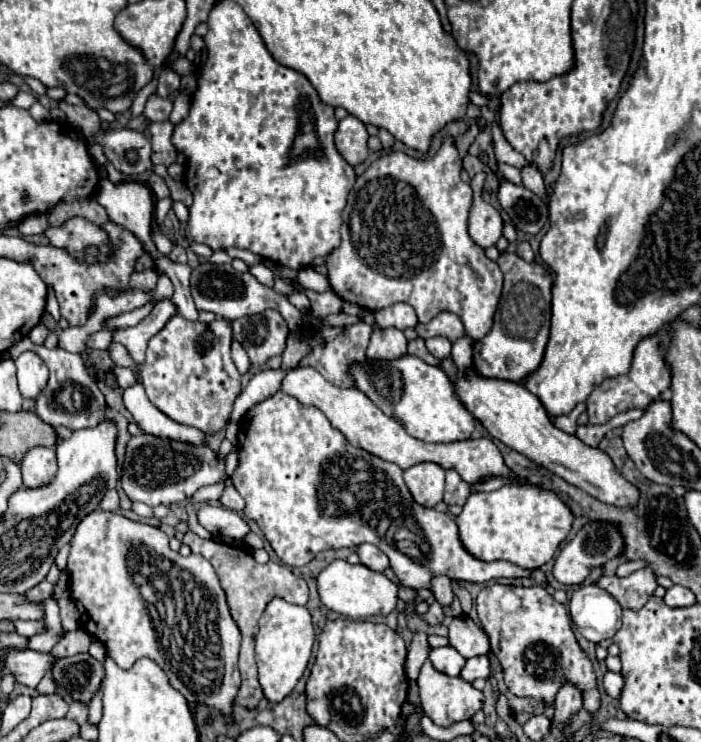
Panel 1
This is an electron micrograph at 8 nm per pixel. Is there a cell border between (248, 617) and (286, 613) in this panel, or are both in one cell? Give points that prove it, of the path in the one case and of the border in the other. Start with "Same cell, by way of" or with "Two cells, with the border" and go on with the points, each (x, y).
Two cells, with the border (263, 696), (255, 661), (255, 637), (259, 632), (260, 618), (266, 606), (277, 597), (283, 597), (286, 599), (286, 602), (306, 607)

